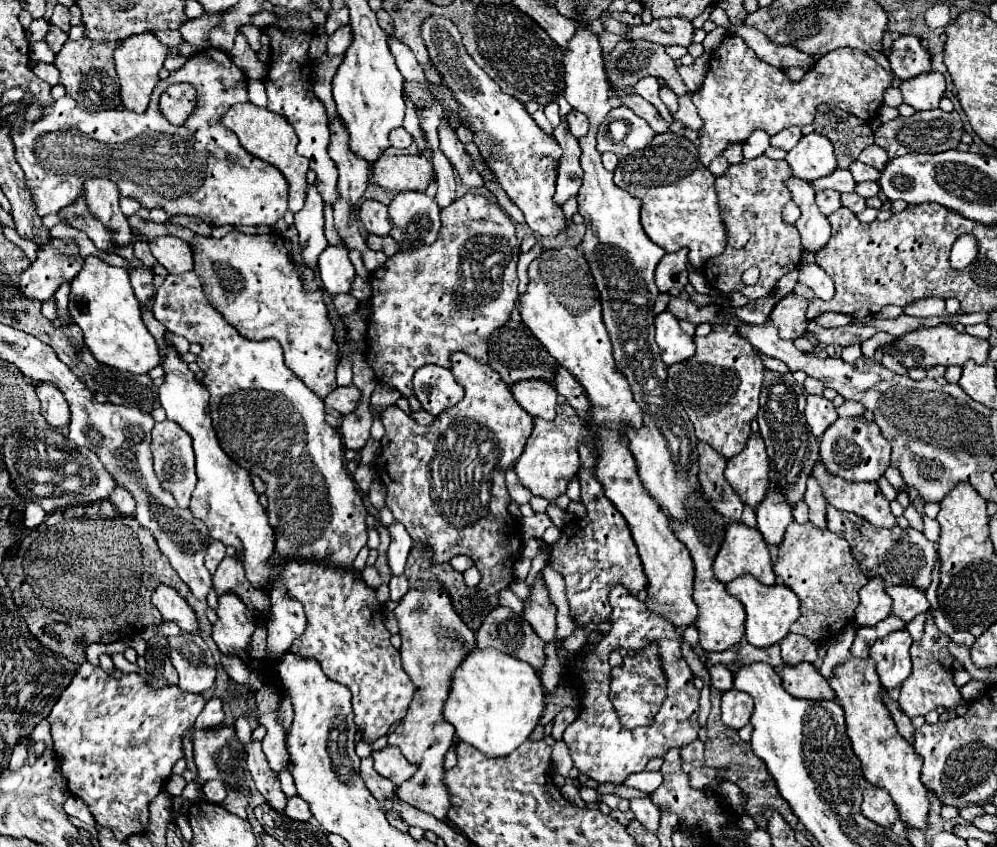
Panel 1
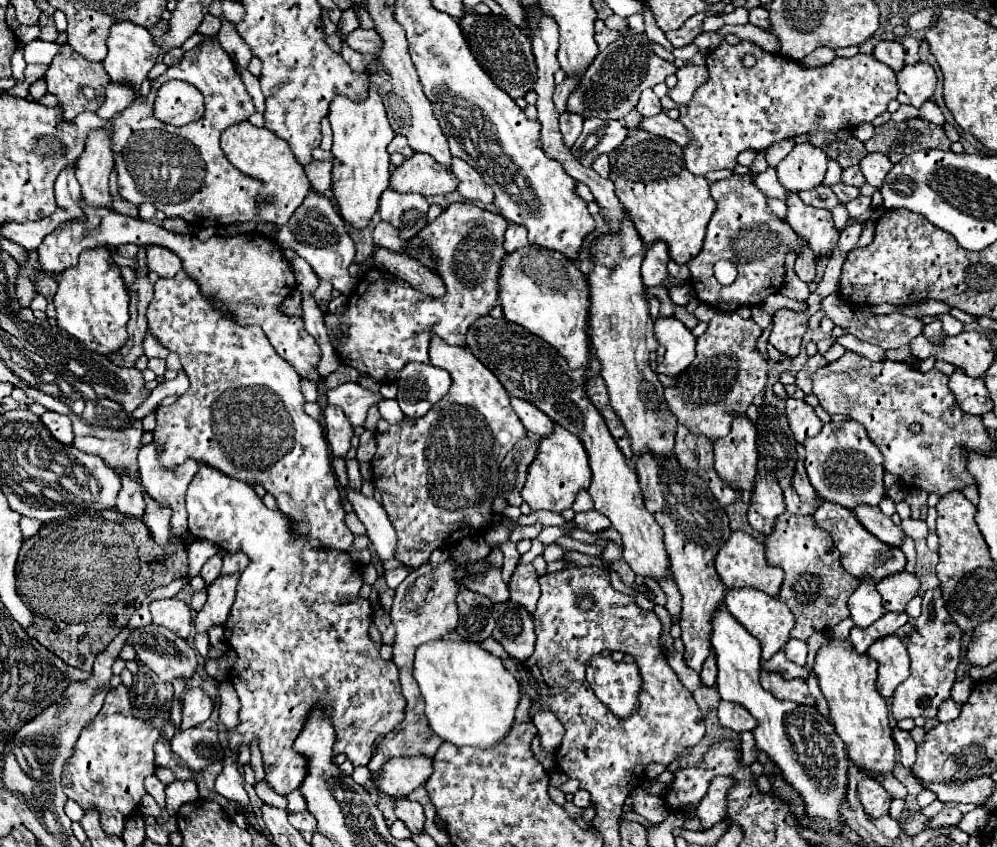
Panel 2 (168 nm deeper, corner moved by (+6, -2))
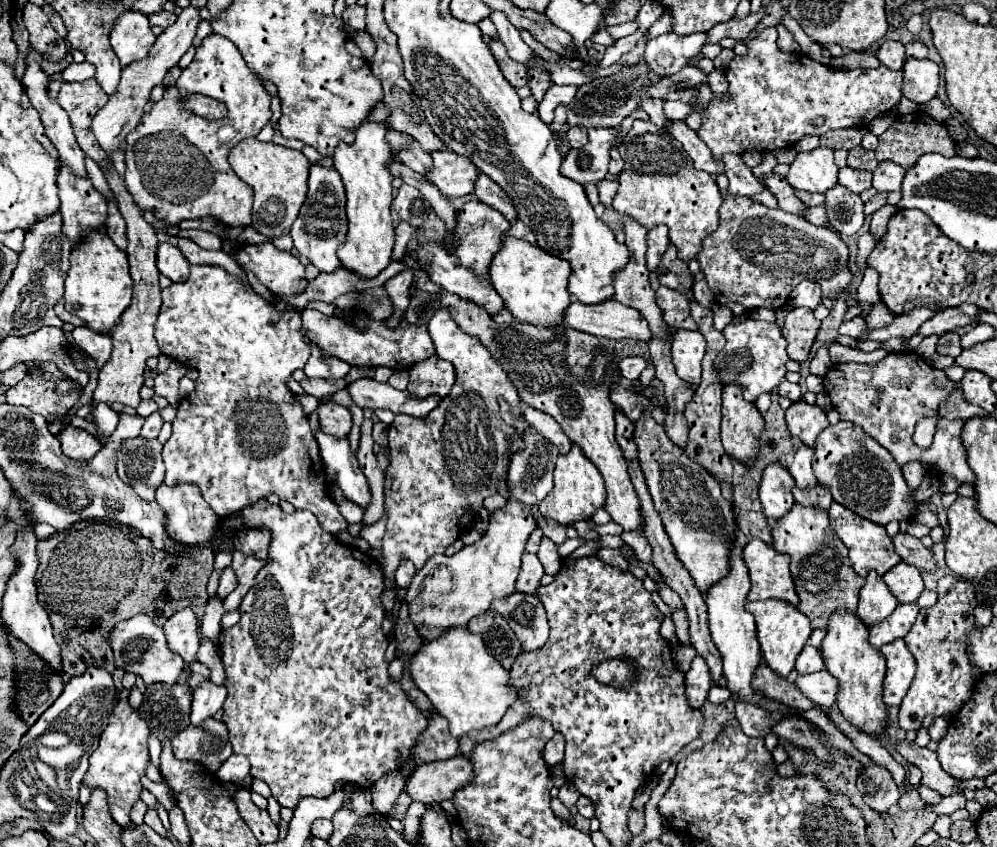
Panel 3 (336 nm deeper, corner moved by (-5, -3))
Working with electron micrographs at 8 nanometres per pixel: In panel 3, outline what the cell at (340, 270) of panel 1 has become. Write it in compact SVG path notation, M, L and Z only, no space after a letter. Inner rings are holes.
M312 164L308 170L308 194L296 222L290 228L290 236L294 240L294 248L298 248L298 252L306 256L320 272L334 272L336 268L342 266L336 256L336 250L346 240L348 220L344 214L344 206L346 198L340 174L336 174L334 168Z

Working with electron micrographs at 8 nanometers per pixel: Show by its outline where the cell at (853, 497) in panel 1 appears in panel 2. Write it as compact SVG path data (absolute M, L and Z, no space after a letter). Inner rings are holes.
M857 505L857 509L851 509L853 515L857 517L857 521L869 531L873 533L879 541L885 541L887 545L895 545L901 547L903 541L903 531L899 525L895 525L891 521L891 517L883 515L881 509L875 505Z

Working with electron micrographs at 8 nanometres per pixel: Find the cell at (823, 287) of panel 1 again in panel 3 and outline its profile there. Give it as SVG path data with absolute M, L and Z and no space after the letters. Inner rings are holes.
M946 308L934 314L934 318L930 318L928 322L924 322L924 326L918 330L918 334L922 336L942 336L946 332L954 332L956 328L964 328L968 324L976 324L978 316L966 316L962 310L958 308Z

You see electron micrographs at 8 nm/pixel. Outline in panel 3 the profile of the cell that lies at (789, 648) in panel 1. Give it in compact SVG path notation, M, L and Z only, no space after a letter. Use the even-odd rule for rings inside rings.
M806 646L796 660L796 672L798 674L812 674L812 672L820 672L820 670L826 670L820 650L814 646Z

